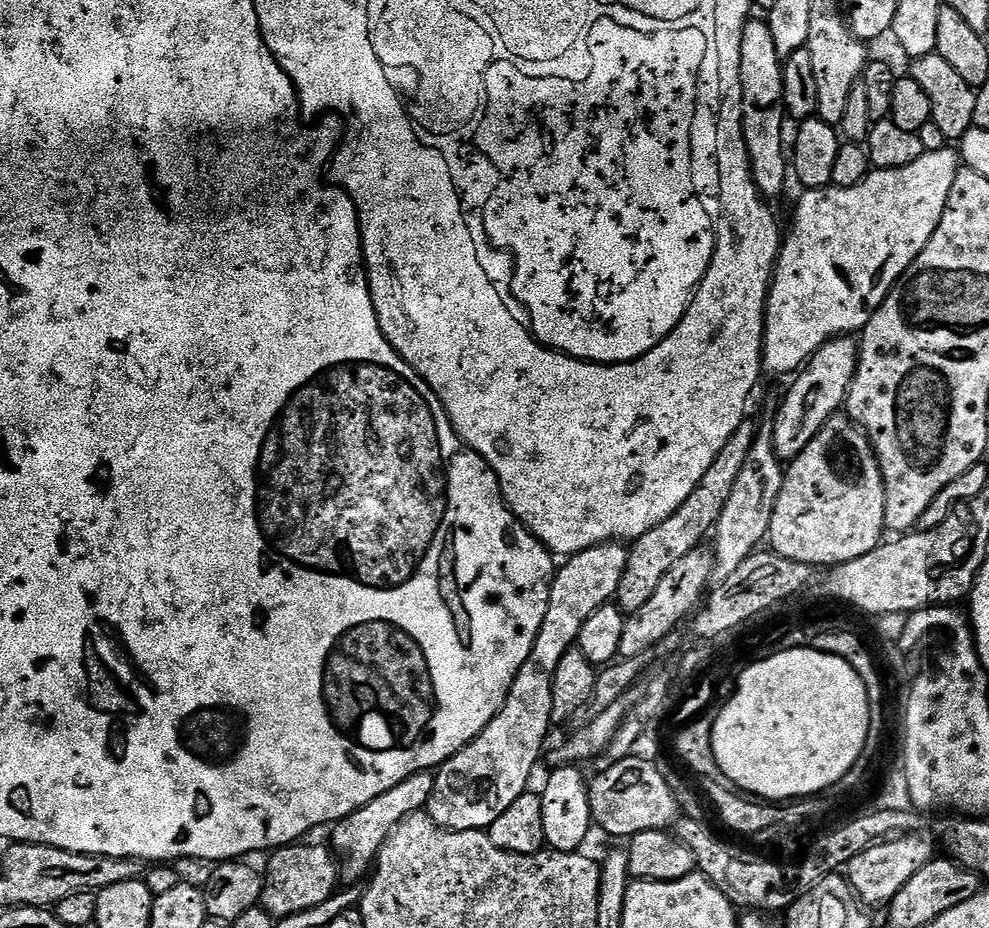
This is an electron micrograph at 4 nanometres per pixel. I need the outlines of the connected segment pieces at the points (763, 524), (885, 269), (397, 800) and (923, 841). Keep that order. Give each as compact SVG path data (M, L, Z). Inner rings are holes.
M761 423L754 438L754 446L750 446L750 454L746 454L746 466L742 466L742 474L738 474L738 482L734 482L734 491L730 493L730 499L726 501L714 529L714 576L717 581L730 578L730 574L734 574L734 570L738 570L738 566L742 566L742 562L746 562L746 558L765 543L785 471L785 465L774 450L772 425Z
M946 146L942 150L925 152L918 162L910 162L910 166L901 168L882 168L869 171L868 176L861 184L855 184L849 188L829 186L827 188L809 188L803 193L804 197L796 204L796 228L787 229L782 240L780 258L776 262L776 270L771 288L768 290L768 303L764 313L764 359L762 368L765 373L773 372L776 376L784 376L795 373L804 367L812 355L819 348L836 337L847 337L849 334L859 333L870 322L870 318L882 306L882 302L894 285L900 281L907 268L922 254L926 242L938 230L938 222L946 210L946 198L950 198L950 186L954 186L954 178L959 174L962 167L961 157L957 149Z
M431 771L419 772L403 780L394 790L386 790L386 794L378 794L374 802L362 806L357 812L351 812L346 819L339 821L331 829L330 847L340 865L340 878L345 885L356 886L360 879L369 875L375 865L382 846L390 838L390 834L410 814L427 809L428 799L434 790L435 775Z
M924 834L888 838L862 850L854 859L848 861L846 879L856 893L856 899L865 909L883 909L891 904L894 894L898 894L898 890L902 890L902 886L906 886L906 882L910 882L910 878L914 878L914 874L918 874L918 870L922 870L922 866L926 866L933 858L932 844Z

